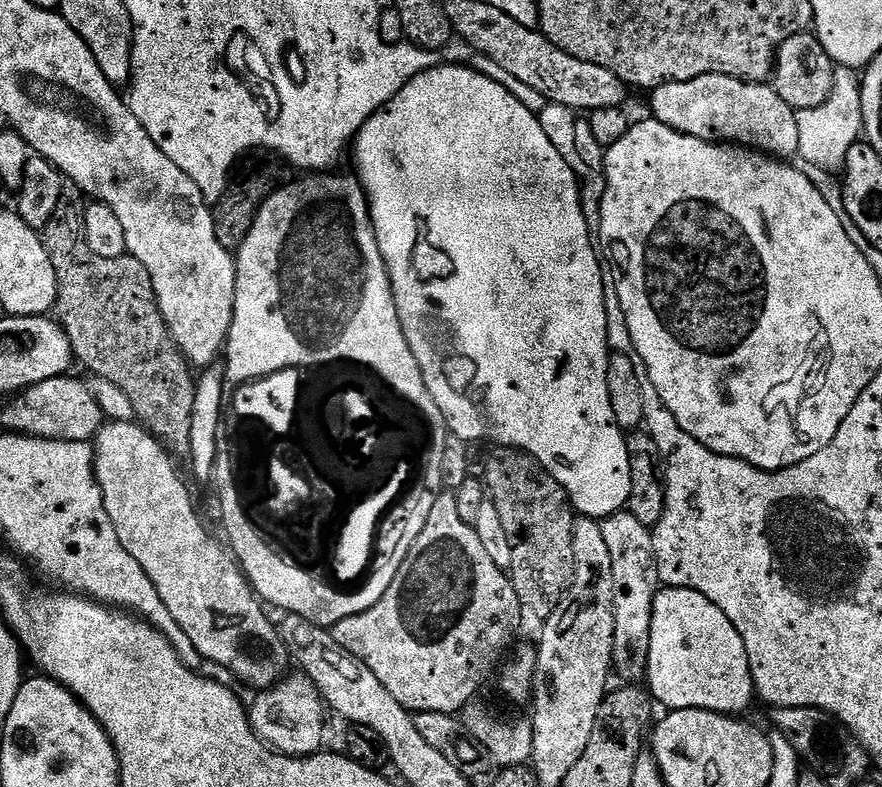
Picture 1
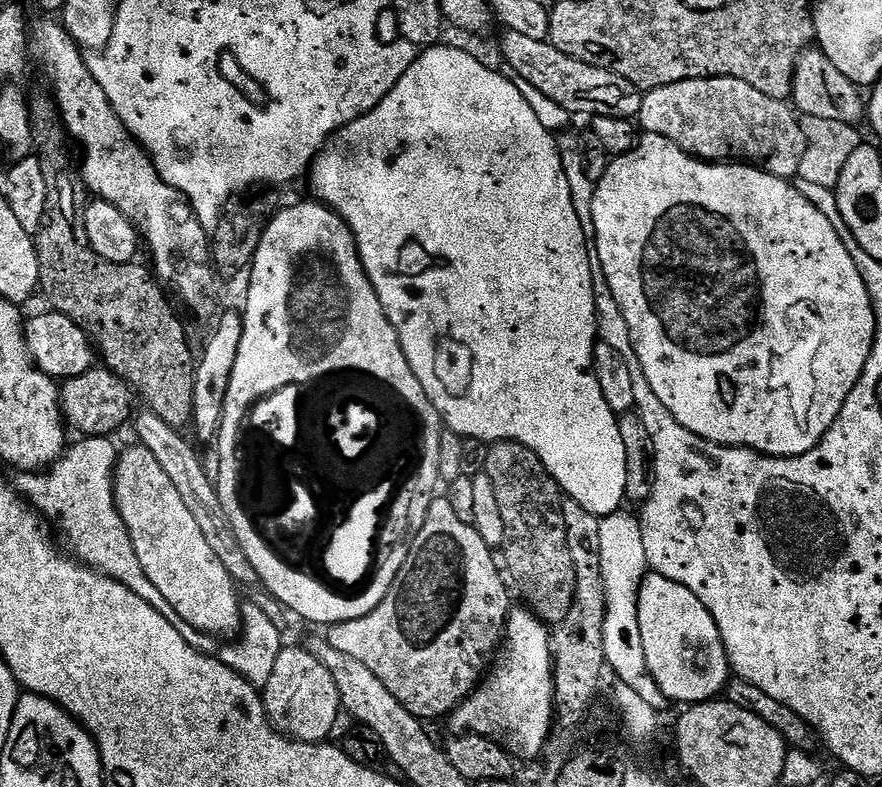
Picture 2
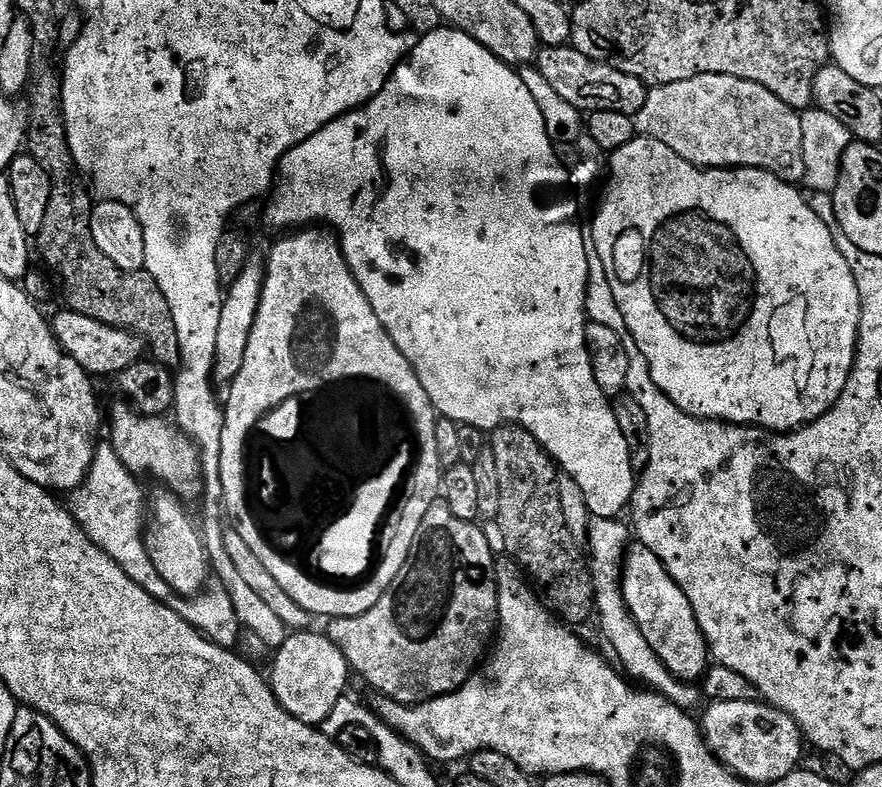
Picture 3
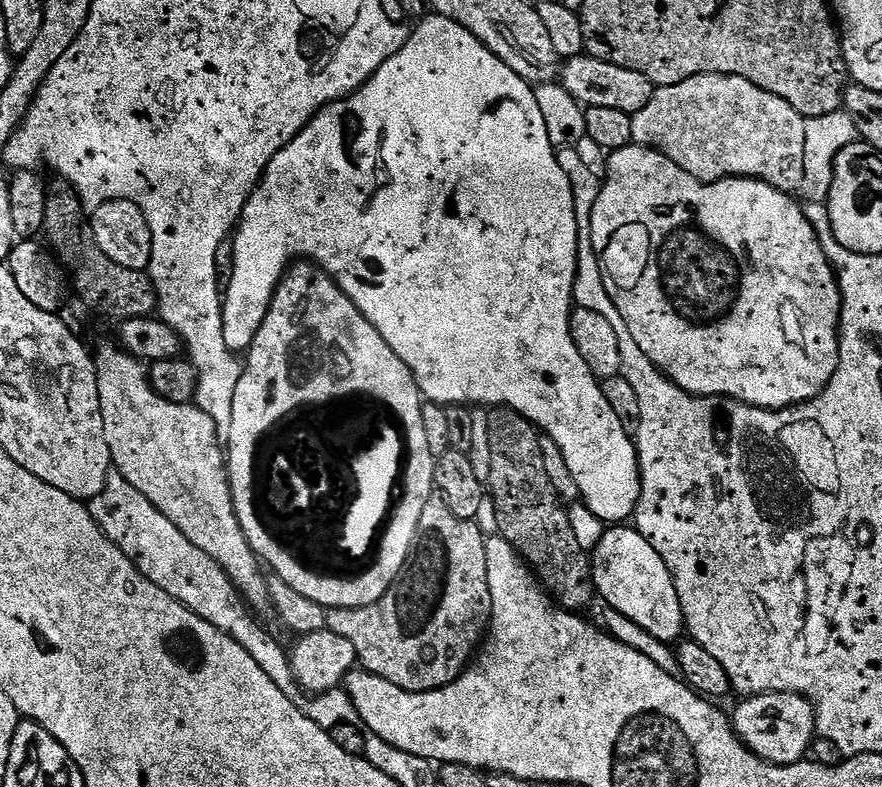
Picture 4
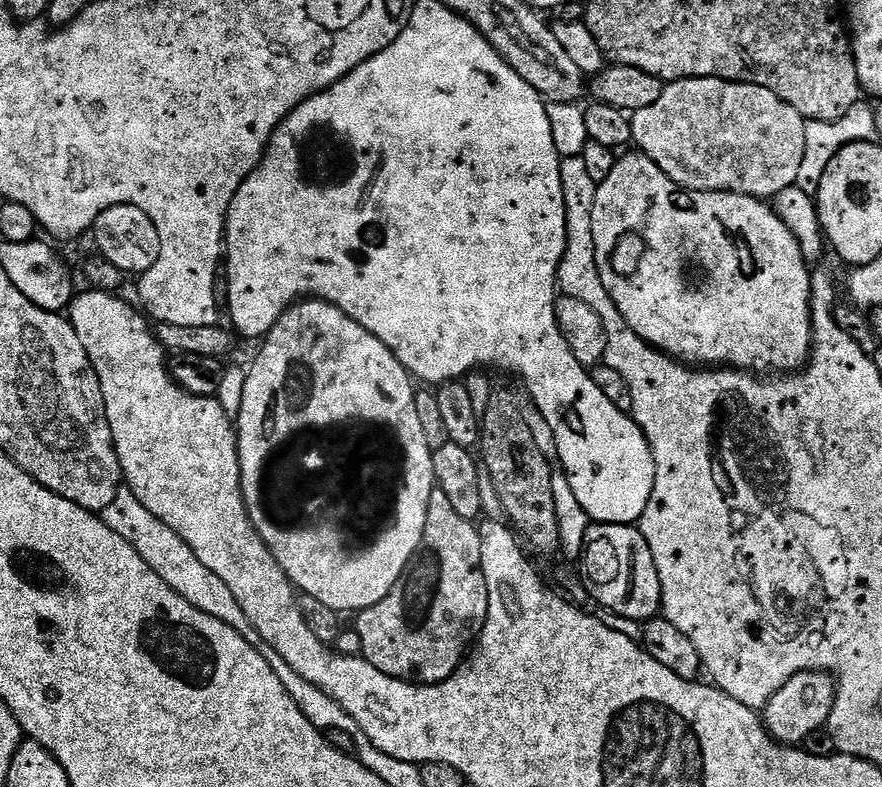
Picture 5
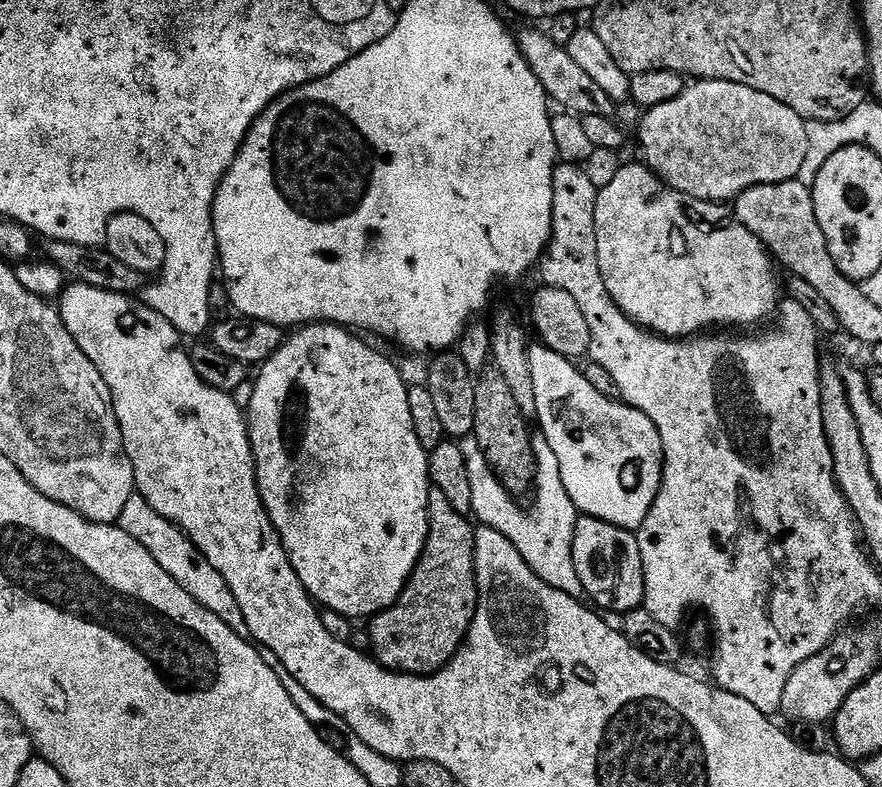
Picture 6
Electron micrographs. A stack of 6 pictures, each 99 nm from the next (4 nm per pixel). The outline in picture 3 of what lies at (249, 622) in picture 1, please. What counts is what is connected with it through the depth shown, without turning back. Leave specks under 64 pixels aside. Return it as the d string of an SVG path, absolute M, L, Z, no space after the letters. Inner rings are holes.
M160 490L153 500L151 497L150 512L156 517L153 520L151 517L151 527L147 529L144 541L158 574L179 596L191 598L205 591L204 579L210 576L210 567L204 538L197 525L192 525L187 510L180 504L183 503L167 490Z

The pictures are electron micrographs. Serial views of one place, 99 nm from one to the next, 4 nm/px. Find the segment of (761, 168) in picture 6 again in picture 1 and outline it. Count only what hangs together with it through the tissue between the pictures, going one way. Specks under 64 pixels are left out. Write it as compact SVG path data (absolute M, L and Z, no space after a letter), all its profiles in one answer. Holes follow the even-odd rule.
M710 74L699 76L690 82L663 84L661 88L651 89L650 96L652 96L651 115L658 122L670 126L670 130L678 130L682 134L705 140L711 144L731 144L742 148L751 148L773 158L792 158L799 153L797 109L782 102L782 98L775 88L767 83L751 84L738 78Z

